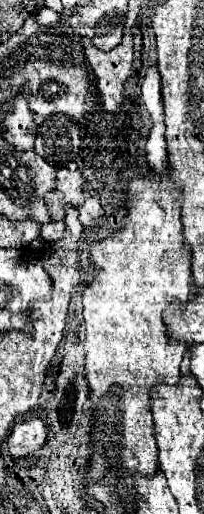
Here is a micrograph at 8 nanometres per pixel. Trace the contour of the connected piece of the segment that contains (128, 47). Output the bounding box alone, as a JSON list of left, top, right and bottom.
[82,30,132,112]

